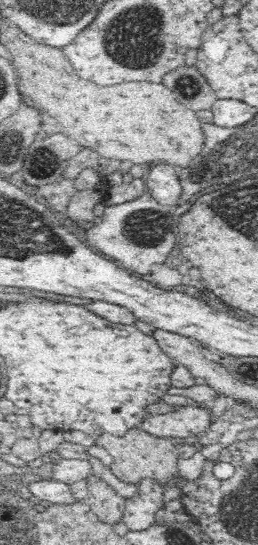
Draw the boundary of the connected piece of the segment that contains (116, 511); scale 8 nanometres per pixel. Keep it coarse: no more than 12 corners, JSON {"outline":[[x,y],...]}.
{"outline":[[92,474],[86,499],[99,521],[123,519],[126,499]]}

